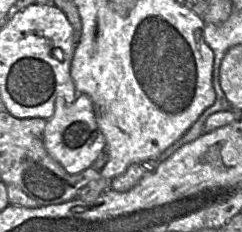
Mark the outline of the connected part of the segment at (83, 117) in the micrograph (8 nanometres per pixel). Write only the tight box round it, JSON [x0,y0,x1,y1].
[44,94,106,175]

